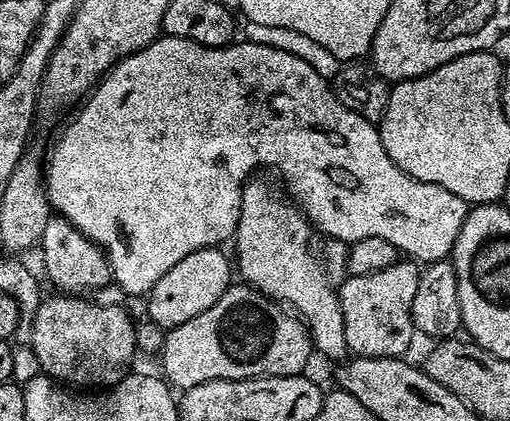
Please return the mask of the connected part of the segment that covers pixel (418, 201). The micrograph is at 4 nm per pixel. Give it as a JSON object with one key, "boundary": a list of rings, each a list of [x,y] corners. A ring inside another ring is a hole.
{"boundary":[[[158,37],[146,49],[140,49],[139,52],[118,61],[84,98],[80,106],[82,109],[66,123],[65,130],[58,135],[57,142],[53,145],[53,154],[49,161],[47,157],[47,168],[43,173],[45,194],[49,196],[50,206],[60,216],[105,252],[105,257],[109,260],[112,284],[117,284],[123,292],[130,293],[133,297],[140,293],[141,296],[147,295],[155,287],[155,283],[159,283],[159,279],[163,279],[163,275],[167,275],[167,271],[171,271],[171,267],[175,267],[179,259],[191,255],[191,251],[212,249],[228,242],[237,231],[241,188],[250,180],[252,173],[249,172],[260,165],[274,165],[281,172],[288,196],[320,232],[322,229],[326,233],[326,238],[346,243],[359,239],[387,239],[387,243],[395,246],[406,258],[418,263],[446,260],[452,254],[459,227],[463,227],[467,203],[459,199],[459,195],[451,195],[447,187],[423,183],[404,173],[391,159],[391,155],[387,155],[380,128],[374,122],[363,119],[363,115],[351,111],[351,107],[343,107],[343,103],[339,103],[339,99],[333,94],[332,84],[321,77],[309,61],[304,61],[299,55],[291,55],[291,51],[279,51],[275,47],[267,47],[263,43],[248,39],[239,41],[219,47],[207,47],[182,37]]]}

